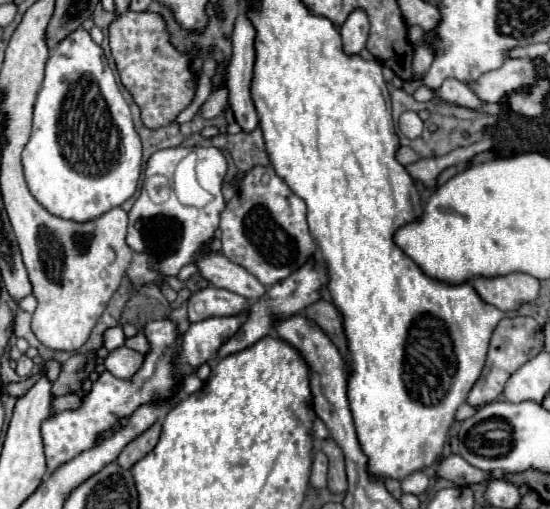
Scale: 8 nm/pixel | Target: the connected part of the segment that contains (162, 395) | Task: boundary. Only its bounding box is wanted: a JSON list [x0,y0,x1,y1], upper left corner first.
[42,318,182,474]

